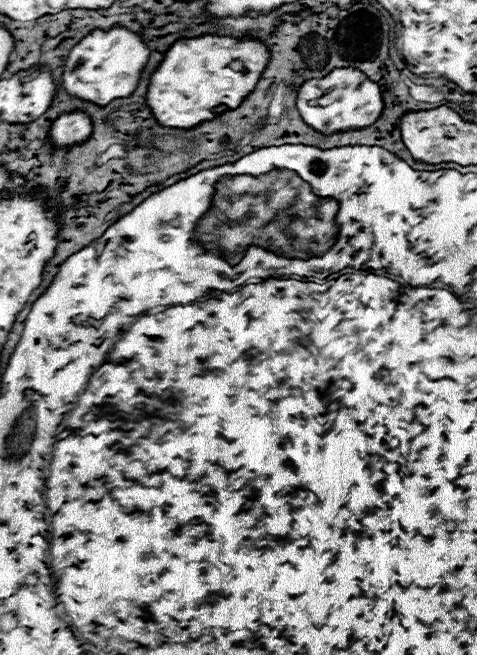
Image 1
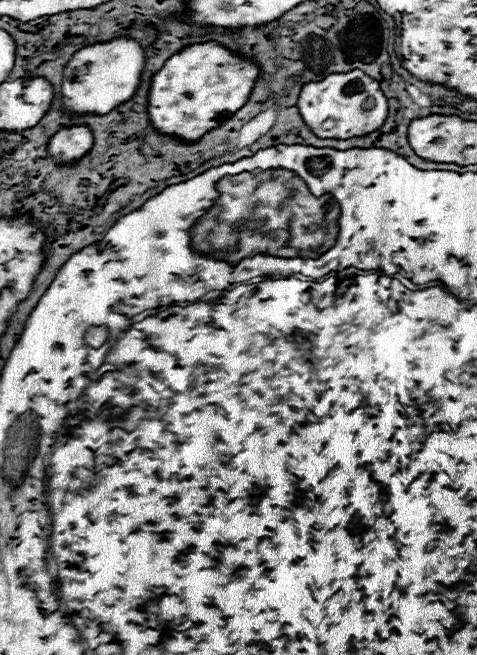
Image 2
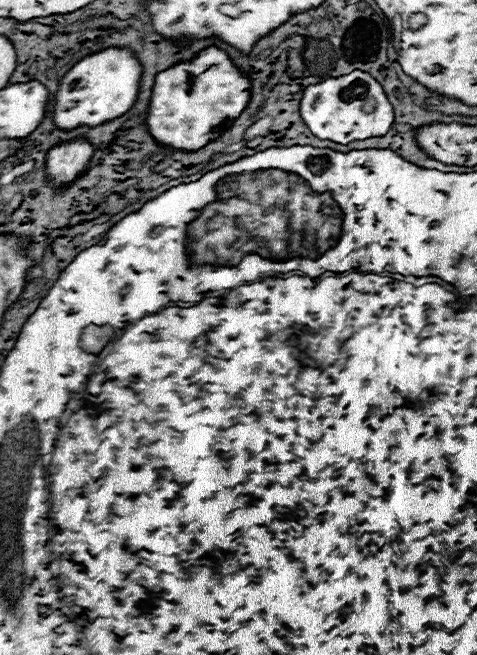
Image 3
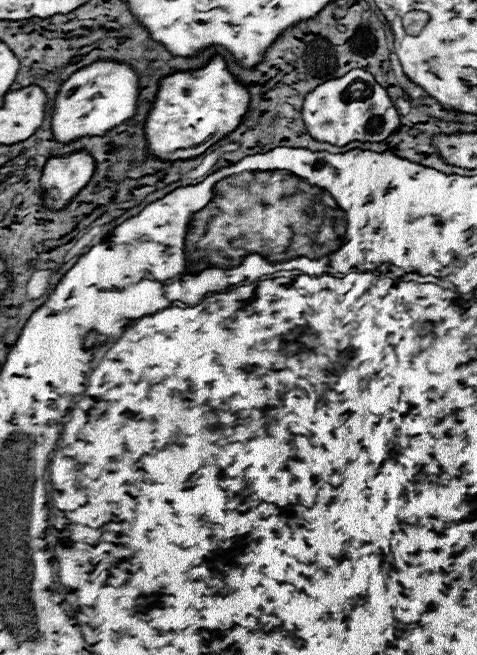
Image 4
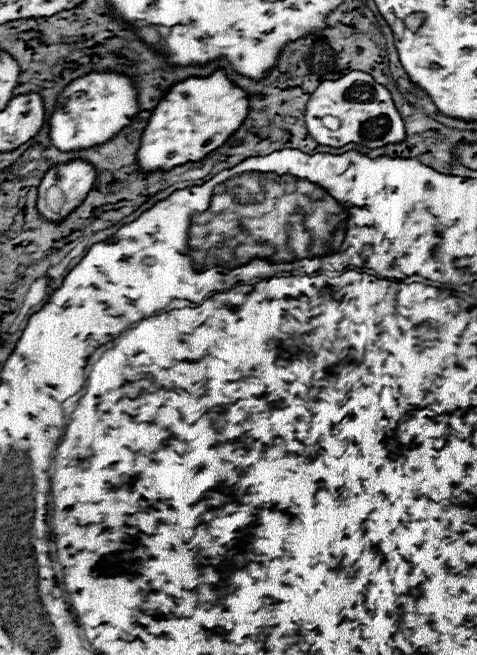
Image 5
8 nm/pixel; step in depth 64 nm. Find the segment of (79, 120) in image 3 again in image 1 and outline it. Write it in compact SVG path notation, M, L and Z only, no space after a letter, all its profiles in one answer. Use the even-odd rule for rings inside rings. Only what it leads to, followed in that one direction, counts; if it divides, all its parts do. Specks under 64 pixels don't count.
M114 26L106 32L94 28L70 50L66 70L62 74L62 86L70 96L106 106L112 98L130 96L136 90L140 74L148 62L148 56L150 50L142 42L142 38L130 32L128 28Z

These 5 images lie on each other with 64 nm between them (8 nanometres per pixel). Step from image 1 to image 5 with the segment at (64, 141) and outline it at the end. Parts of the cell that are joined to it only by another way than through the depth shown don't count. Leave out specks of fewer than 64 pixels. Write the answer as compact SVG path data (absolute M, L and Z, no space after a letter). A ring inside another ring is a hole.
M70 160L66 164L52 166L44 174L40 188L38 188L38 210L50 220L66 218L84 200L84 196L88 194L88 190L94 184L94 178L96 178L94 166L86 164L86 160ZM52 186L60 188L60 192L64 196L64 204L60 206L58 214L54 214L46 206L46 194Z

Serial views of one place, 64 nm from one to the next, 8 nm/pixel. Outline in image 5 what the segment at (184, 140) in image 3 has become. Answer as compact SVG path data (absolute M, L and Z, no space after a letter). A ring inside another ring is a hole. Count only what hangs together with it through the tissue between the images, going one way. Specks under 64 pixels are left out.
M222 68L206 78L186 78L168 88L158 108L154 108L136 154L142 170L172 170L186 162L198 162L208 152L222 146L244 122L248 96L234 86Z

